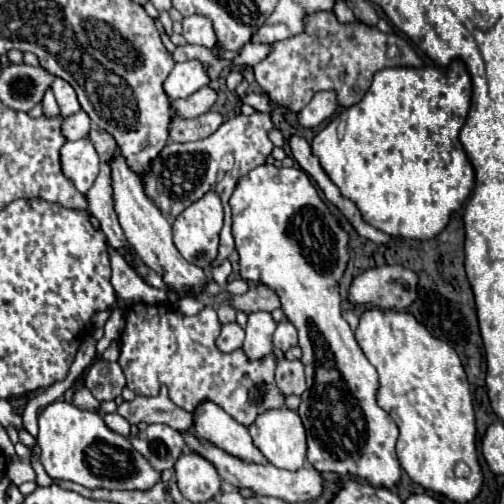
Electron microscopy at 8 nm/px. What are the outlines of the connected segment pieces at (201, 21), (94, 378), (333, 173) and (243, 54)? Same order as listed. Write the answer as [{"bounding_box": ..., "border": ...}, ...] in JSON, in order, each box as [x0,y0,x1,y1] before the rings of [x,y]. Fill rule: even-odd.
[{"bounding_box":[182,15,216,49],"border":[[[192,15],[192,17],[186,17],[182,21],[182,25],[184,25],[182,37],[190,45],[202,45],[206,49],[214,49],[216,35],[214,35],[214,29],[212,29],[212,21],[208,17]]]},{"bounding_box":[84,361,126,401],"border":[[[96,361],[88,369],[84,385],[92,391],[92,395],[98,401],[112,401],[126,387],[126,379],[124,379],[124,373],[118,363]]]},{"bounding_box":[312,61,474,239],"border":[[[454,61],[448,69],[382,69],[374,75],[364,99],[348,109],[340,109],[312,139],[312,153],[320,159],[322,169],[340,193],[356,203],[366,223],[394,237],[432,239],[448,225],[450,215],[464,205],[474,187],[474,169],[458,141],[470,109],[470,95],[472,81],[460,61]]]},{"bounding_box":[234,43,272,65],"border":[[[248,43],[240,53],[238,57],[234,59],[234,63],[242,65],[256,65],[260,61],[264,61],[264,57],[268,57],[268,53],[272,51],[272,45],[256,45],[256,43]]]}]

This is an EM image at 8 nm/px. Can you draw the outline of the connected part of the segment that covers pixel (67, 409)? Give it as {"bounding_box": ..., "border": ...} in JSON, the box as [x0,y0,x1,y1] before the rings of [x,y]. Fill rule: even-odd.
{"bounding_box":[38,401,162,491],"border":[[[54,401],[40,413],[38,427],[42,465],[52,479],[72,481],[86,489],[118,491],[148,491],[160,481],[162,473],[152,469],[148,459],[132,449],[130,439],[112,431],[98,413],[82,411],[66,401]]]}

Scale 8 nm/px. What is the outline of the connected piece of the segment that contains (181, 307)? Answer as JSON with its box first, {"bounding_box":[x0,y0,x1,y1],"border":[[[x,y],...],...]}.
{"bounding_box":[178,297,204,315],"border":[[[184,297],[178,301],[178,311],[182,311],[184,315],[196,315],[204,309],[204,303],[196,297]]]}

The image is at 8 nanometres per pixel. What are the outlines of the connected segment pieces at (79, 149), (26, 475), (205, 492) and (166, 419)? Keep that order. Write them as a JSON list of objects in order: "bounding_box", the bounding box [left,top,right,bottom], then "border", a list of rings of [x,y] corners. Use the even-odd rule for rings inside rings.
[{"bounding_box":[60,139,100,193],"border":[[[90,139],[66,141],[60,151],[60,159],[64,175],[74,181],[80,193],[86,193],[92,187],[96,173],[100,173],[100,159]]]},{"bounding_box":[6,461,36,485],"border":[[[12,461],[10,467],[8,467],[8,471],[6,471],[6,477],[14,485],[22,485],[24,481],[34,481],[36,479],[34,469],[30,467],[28,461]]]},{"bounding_box":[176,449,220,503],"border":[[[186,449],[176,465],[176,479],[182,495],[192,503],[202,503],[220,493],[220,475],[216,467],[192,449]]]},{"bounding_box":[118,393,192,431],"border":[[[164,393],[158,397],[136,397],[134,401],[124,401],[118,415],[128,419],[130,425],[164,423],[178,431],[188,431],[192,427],[192,413],[176,407]]]}]

